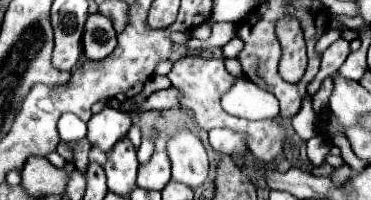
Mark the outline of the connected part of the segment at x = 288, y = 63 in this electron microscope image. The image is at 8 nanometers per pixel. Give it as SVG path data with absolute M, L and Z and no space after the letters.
M284 16L276 24L282 56L278 71L287 82L298 82L307 67L306 44L300 23L295 18Z

